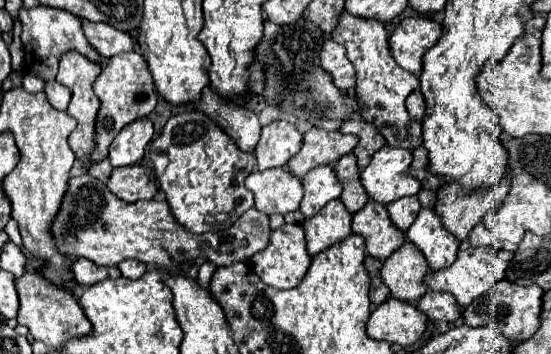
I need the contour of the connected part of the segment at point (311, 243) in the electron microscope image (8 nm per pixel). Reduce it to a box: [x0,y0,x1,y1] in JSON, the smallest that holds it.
[302,199,352,257]

